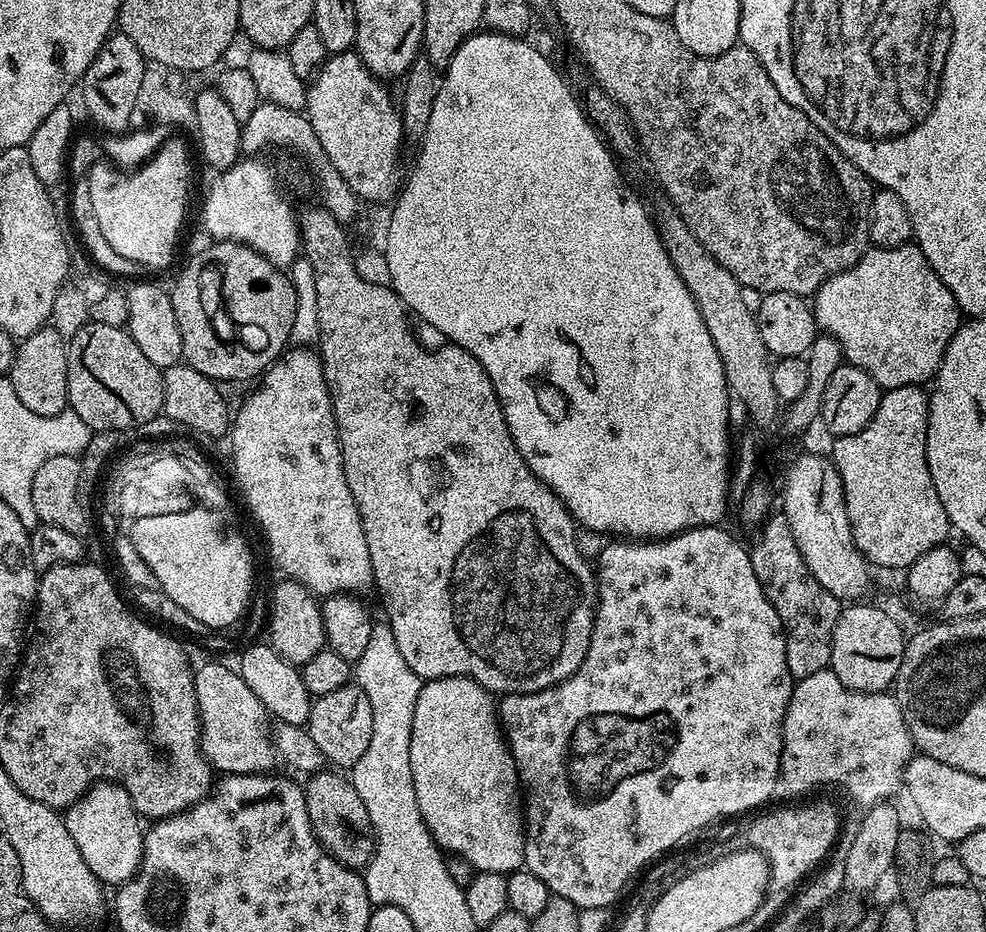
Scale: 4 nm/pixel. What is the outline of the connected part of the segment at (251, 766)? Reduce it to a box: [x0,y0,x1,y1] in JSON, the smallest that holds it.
[193,658,278,776]

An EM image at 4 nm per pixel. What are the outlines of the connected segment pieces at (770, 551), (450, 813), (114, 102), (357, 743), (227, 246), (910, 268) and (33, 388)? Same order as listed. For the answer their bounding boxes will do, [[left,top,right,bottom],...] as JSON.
[[750,514,842,681],[410,676,526,872],[78,32,146,134],[306,682,374,770],[170,240,296,382],[811,242,962,390],[10,326,69,416]]

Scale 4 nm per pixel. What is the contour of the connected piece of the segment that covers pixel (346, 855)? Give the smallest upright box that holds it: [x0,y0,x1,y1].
[303,770,376,868]

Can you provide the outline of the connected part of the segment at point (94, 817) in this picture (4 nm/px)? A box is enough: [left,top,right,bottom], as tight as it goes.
[63,782,145,886]

